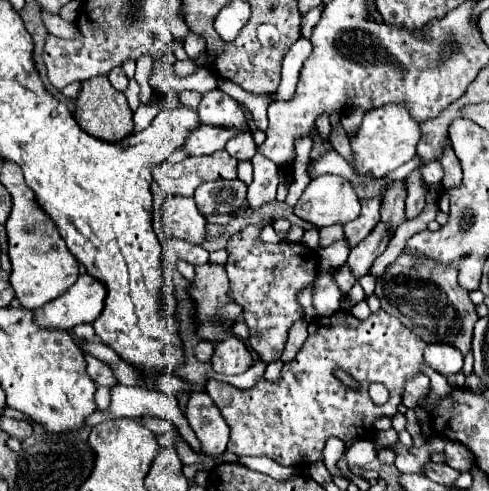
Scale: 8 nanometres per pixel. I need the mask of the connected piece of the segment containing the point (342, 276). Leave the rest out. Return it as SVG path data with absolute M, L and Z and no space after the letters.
M341 266L341 272L337 272L337 284L341 284L341 290L347 294L355 282L357 282L357 280L355 280L355 276L349 272L349 268L347 268L347 266Z

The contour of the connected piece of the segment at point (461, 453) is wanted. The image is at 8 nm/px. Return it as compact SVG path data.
M449 442L445 446L445 458L447 464L459 472L467 472L469 468L465 468L465 464L473 464L473 454L461 442Z

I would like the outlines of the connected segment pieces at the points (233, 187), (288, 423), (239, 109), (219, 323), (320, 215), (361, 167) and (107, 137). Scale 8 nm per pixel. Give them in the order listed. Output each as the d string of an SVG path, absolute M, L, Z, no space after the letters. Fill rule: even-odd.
M217 180L217 182L205 182L195 190L195 202L203 216L209 214L233 214L241 206L247 206L247 184L241 180Z
M347 310L343 312L345 314L337 312L337 316L319 318L311 322L309 336L303 348L291 362L283 364L279 382L269 382L265 376L261 376L257 384L249 390L239 390L219 380L207 382L209 396L221 408L221 414L225 416L225 422L231 428L231 440L227 446L229 452L235 452L237 456L267 456L283 466L307 468L315 462L323 462L323 448L329 438L341 438L343 442L367 436L371 438L375 434L375 420L379 420L381 416L393 416L397 412L397 406L403 400L407 380L423 374L423 352L427 344L417 334L409 332L409 328L405 328L395 316L389 316L385 310L379 310L365 320L347 314ZM337 370L349 372L357 382L357 388L345 386L335 376ZM373 382L385 384L391 392L389 402L381 408L375 406L369 398L369 384Z
M215 88L203 96L197 112L199 112L201 124L223 126L223 128L235 130L237 134L247 130L249 120L251 120L245 106L219 88Z
M203 264L195 268L197 276L191 286L191 296L197 302L199 336L205 340L217 340L217 334L229 330L241 314L241 306L229 300L229 280L223 266Z
M323 174L305 188L303 196L295 204L295 214L317 228L329 224L345 224L345 220L357 218L361 212L361 200L353 184L335 174Z
M385 104L381 108L373 108L373 112L363 116L363 124L357 130L357 136L351 138L355 166L361 174L371 172L375 178L383 178L401 164L415 158L415 146L421 138L419 122L411 116L405 104Z
M107 74L97 76L97 78L89 78L83 82L83 88L77 96L75 116L85 132L89 132L95 138L105 140L105 142L121 142L133 134L133 112L127 104L127 98L109 84Z

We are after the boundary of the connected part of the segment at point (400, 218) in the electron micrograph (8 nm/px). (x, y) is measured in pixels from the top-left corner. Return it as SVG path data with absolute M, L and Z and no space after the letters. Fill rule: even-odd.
M403 180L393 182L385 194L385 200L381 204L381 222L397 228L401 222L405 222L405 184Z

